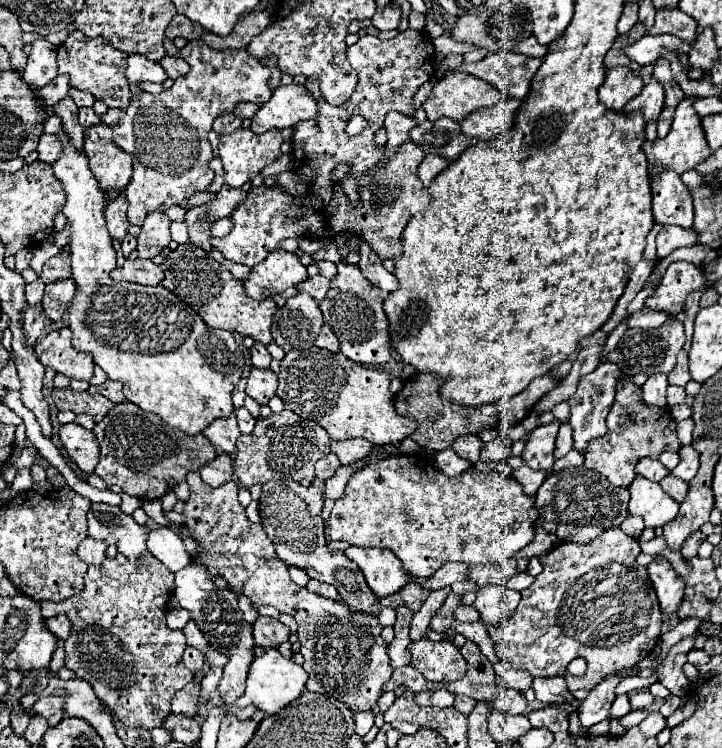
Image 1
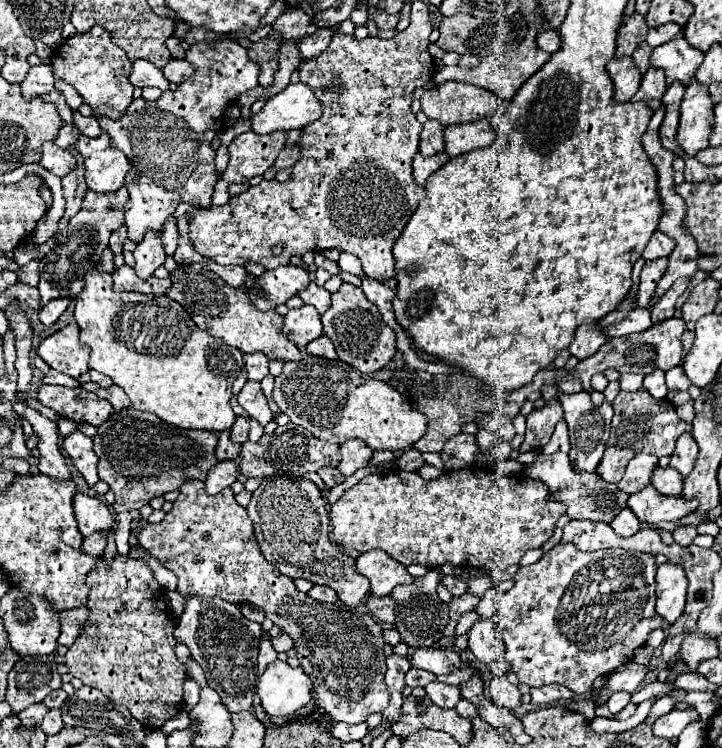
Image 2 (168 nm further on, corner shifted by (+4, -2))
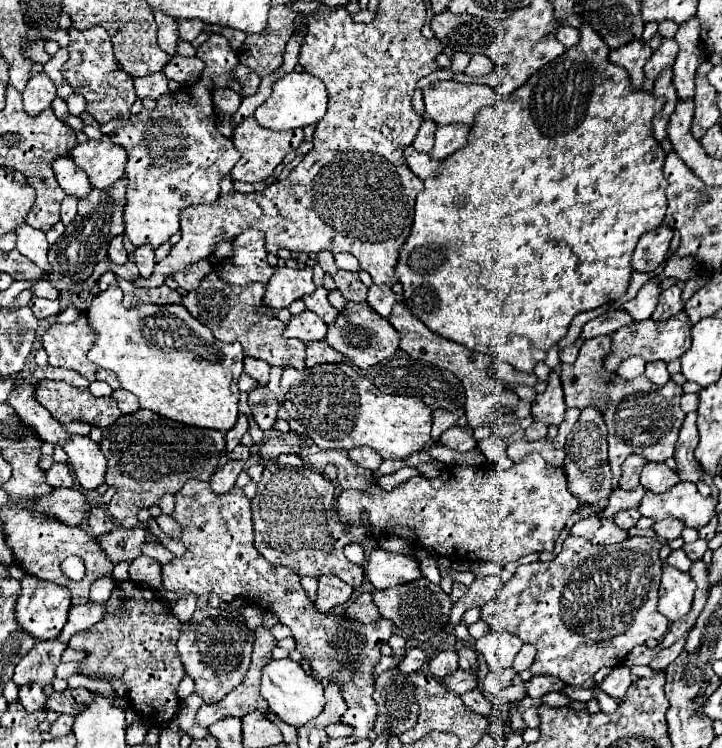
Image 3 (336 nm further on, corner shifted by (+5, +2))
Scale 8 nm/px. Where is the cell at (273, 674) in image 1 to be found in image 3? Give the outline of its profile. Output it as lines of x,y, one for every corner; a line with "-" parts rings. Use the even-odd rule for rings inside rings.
284,658
284,660
272,660
262,670
262,696
268,702
270,710
286,724
300,728
312,718
316,718
324,710
324,688
320,682
316,682
298,662

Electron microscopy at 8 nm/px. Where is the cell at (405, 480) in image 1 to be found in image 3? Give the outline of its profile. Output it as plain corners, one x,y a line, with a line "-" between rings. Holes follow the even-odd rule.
538,452
528,454
524,460
512,464
512,468
508,468
508,470
498,470
498,468
492,468
492,466
446,466
444,472
438,478
430,480
430,478
424,478
424,476
414,476
408,482
404,482
398,488
394,488
392,492
386,492
376,482
372,482
372,492
368,492
368,496
356,496
356,492
348,492
348,490
344,490
338,496
338,516
340,516
340,520
346,522
346,524
360,524
362,510
368,510
368,520
364,524
370,528
372,536
380,536
380,534
382,536
386,536
386,534
402,536
402,538
410,540
414,546
418,546
418,548
430,548
434,554
446,556
446,558
450,558
454,562
482,562
482,560
492,560
492,562
496,562
500,566
506,566
508,562
516,562
518,558
534,554
534,552
544,552
544,550
552,552
554,544
556,544
556,540
558,540
558,536
562,532
562,528
566,526
566,520
578,510
578,506
580,506
578,500
568,492
564,470
548,464

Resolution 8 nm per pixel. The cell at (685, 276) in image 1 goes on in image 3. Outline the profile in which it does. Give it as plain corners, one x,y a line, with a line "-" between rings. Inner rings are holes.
670,286
668,290
664,290
658,298
658,306
652,314
652,320
668,320
668,318
676,316
684,308
684,304
680,300
680,292
682,290
678,286

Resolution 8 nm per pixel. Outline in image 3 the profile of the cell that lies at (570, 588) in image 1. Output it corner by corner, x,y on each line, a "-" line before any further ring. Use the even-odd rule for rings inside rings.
568,536
556,560
518,566
516,574
502,586
496,600
482,606
482,620
490,624
492,630
506,630
538,648
530,668
532,674
550,674
564,680
564,684
582,686
600,668
622,664
634,646
644,644
648,638
660,640
668,632
666,616
656,612
662,574
660,548
662,544
658,540
640,536
612,544
612,548
600,548
582,536

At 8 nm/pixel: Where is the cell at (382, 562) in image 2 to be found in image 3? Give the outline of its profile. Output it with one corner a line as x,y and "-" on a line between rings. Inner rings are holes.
376,548
370,552
364,570
376,590
394,588
398,584
406,584
410,580
414,582
422,578
420,566
412,556
386,552
382,548

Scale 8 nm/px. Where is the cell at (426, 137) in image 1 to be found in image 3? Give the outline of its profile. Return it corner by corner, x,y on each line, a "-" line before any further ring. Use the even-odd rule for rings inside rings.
426,118
418,130
418,136
416,140
412,142
412,146
418,150
418,152
428,152
432,148
432,142
434,142
434,132
436,132
436,124

